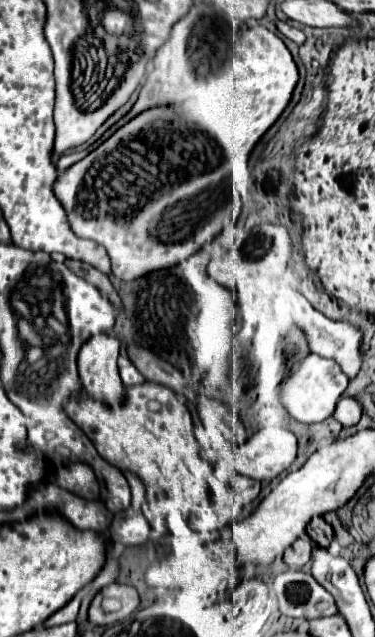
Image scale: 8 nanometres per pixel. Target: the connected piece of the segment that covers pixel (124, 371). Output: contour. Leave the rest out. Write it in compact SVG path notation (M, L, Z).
M133 364L125 366L125 368L119 368L119 374L121 374L121 380L125 386L131 386L131 384L143 384L145 378L137 372L137 368Z

